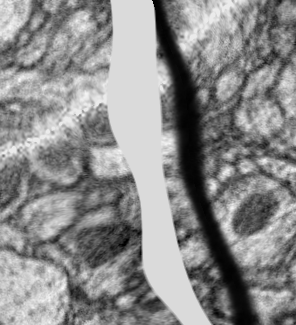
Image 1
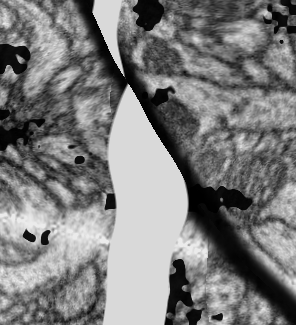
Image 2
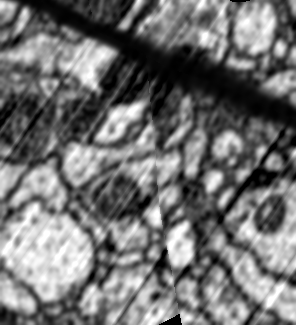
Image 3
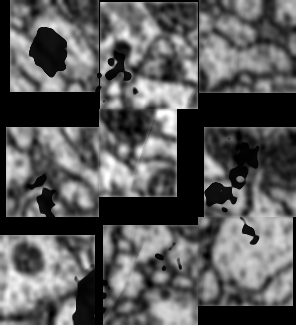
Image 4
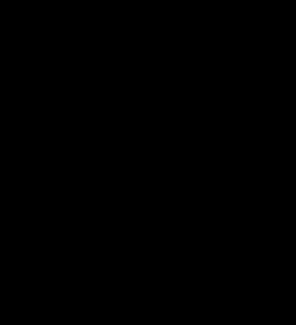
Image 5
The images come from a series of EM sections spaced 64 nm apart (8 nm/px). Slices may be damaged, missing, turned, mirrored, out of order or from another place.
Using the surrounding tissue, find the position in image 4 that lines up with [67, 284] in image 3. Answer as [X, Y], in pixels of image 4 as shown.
[234, 274]

